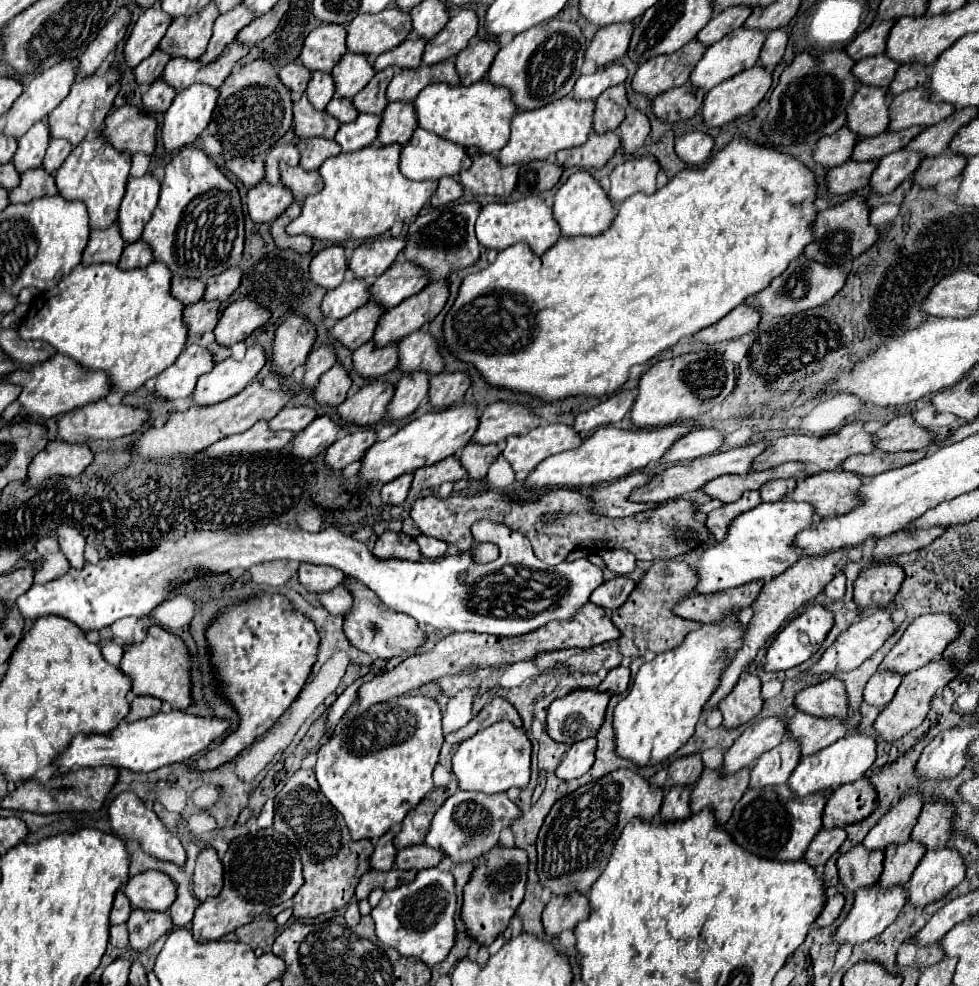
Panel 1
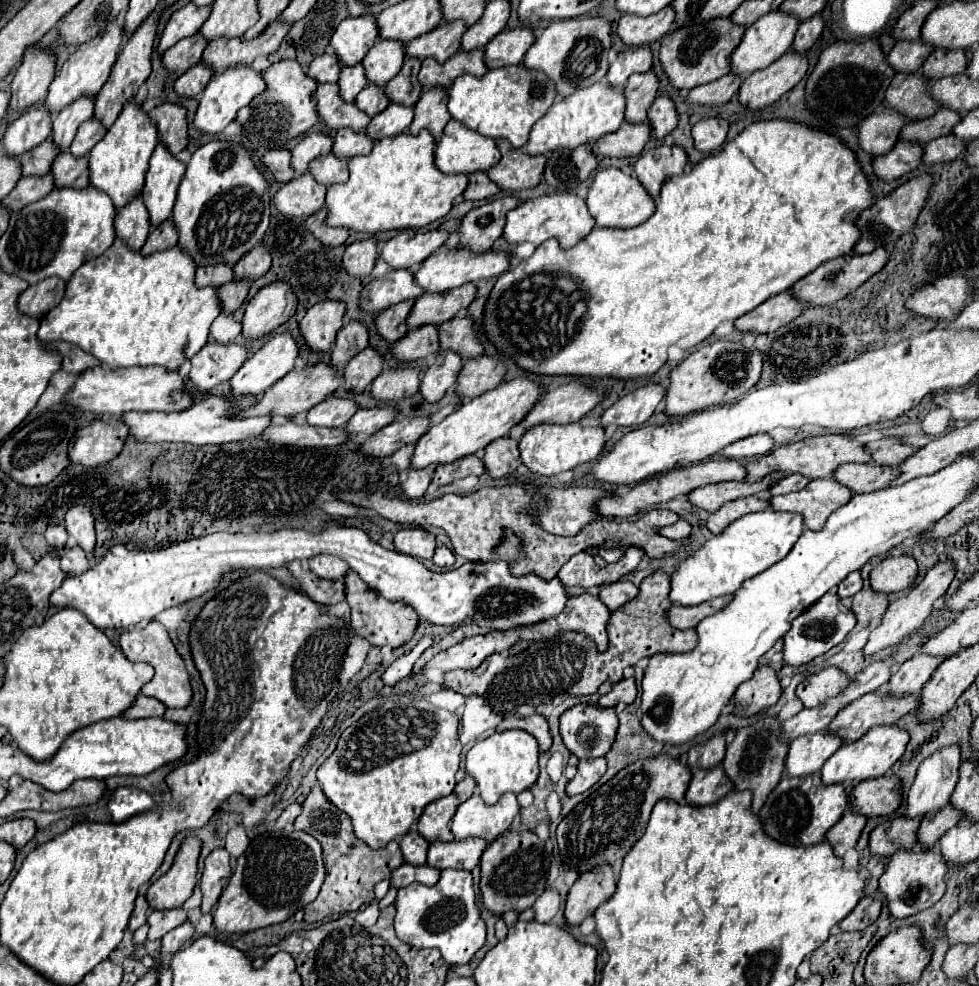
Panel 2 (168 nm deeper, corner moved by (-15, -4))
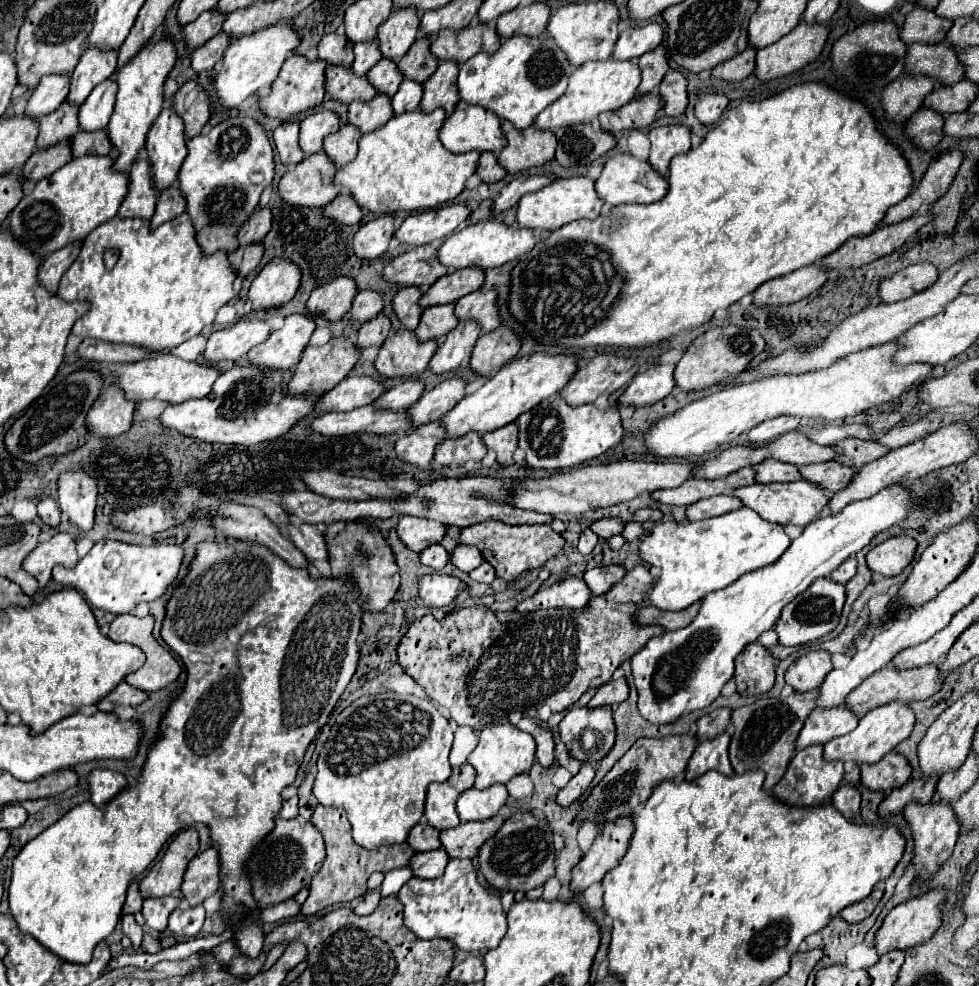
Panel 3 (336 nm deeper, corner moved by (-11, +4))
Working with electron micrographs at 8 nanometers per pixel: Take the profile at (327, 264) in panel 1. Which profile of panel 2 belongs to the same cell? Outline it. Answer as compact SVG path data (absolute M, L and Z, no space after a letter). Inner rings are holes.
M365 238L359 242L353 242L351 246L347 246L345 256L343 256L343 266L347 268L347 272L351 276L357 278L367 278L379 258L377 252L377 238Z

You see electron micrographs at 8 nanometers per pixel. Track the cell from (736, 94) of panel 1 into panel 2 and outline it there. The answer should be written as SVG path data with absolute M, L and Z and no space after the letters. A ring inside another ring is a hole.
M787 50L771 66L757 70L749 78L745 78L739 90L741 104L745 104L747 108L763 108L773 104L807 74L807 68L809 60L805 58L805 54Z

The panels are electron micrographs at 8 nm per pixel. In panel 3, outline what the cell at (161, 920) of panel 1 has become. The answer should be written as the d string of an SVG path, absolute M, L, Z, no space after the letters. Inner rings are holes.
M165 896L165 898L147 898L143 904L143 916L145 916L145 926L163 932L167 928L167 918L169 914L179 906L177 896Z

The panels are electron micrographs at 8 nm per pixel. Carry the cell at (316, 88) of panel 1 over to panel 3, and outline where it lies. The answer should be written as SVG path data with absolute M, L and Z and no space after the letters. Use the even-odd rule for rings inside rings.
M377 40L355 44L353 52L355 52L355 60L353 60L351 70L355 76L365 76L369 72L369 68L375 66L383 58L379 48L377 48Z

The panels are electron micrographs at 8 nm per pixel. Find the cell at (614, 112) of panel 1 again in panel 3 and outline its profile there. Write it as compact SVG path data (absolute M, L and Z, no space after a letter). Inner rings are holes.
M659 46L659 48L643 54L643 56L639 58L637 66L639 66L639 70L641 70L641 84L639 84L635 96L641 98L641 96L653 92L653 90L661 84L665 72L669 70L667 58L665 58L665 48Z

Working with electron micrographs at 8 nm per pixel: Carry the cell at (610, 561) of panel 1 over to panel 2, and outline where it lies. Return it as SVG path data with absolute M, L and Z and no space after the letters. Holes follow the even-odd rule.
M631 546L631 548L627 548L625 556L619 562L607 564L605 568L599 568L593 562L593 556L581 552L581 554L575 554L557 572L557 578L561 580L561 584L565 588L573 588L573 586L579 586L579 588L601 586L601 584L607 584L607 582L615 582L615 580L623 578L625 574L633 572L637 568L637 564L641 562L641 556L643 556L643 552L639 548Z

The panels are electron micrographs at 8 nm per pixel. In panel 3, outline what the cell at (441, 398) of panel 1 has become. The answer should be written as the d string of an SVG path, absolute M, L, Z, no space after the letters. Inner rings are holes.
M497 328L489 334L479 336L479 340L471 352L469 366L473 372L489 378L501 366L511 362L517 356L519 348L521 348L521 344L519 344L519 338L515 332L511 332L507 328Z

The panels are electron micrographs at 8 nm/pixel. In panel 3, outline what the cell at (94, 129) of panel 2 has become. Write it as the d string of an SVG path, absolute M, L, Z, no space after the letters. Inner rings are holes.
M109 78L105 82L101 82L89 94L89 98L79 108L79 128L81 130L97 132L97 130L107 128L109 118L113 114L115 92L117 92L117 82L115 82L115 78Z

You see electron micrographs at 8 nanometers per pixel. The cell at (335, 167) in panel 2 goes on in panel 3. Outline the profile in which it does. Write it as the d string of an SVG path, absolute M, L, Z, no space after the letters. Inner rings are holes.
M341 126L339 132L327 136L323 140L323 152L329 156L329 160L341 168L345 164L349 164L355 156L357 156L357 142L359 142L361 134L355 126Z

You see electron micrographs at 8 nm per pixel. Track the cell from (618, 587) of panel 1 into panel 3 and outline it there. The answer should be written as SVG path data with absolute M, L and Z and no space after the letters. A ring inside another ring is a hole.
M619 564L597 566L597 568L585 572L585 584L589 586L593 596L601 596L601 594L609 592L617 582L621 582L625 578L625 572L627 570Z

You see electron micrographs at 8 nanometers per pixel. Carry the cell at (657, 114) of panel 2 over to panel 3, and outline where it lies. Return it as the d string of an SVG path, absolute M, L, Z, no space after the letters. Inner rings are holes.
M669 70L659 84L659 96L663 100L663 112L667 116L679 116L687 106L687 80L681 72Z

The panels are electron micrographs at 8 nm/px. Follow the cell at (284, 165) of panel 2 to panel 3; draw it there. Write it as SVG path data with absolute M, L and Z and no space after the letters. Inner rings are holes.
M285 122L273 130L275 150L281 162L287 166L295 166L303 160L303 152L299 152L297 146L297 134L299 134L299 122Z

